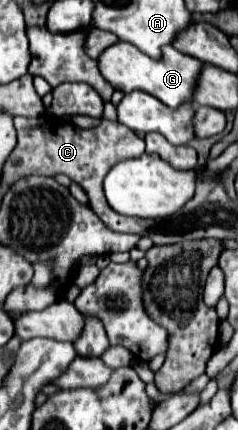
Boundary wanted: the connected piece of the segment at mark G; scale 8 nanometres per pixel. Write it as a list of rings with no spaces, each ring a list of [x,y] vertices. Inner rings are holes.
[[[120,41],[114,47],[108,47],[98,57],[100,73],[104,75],[104,79],[108,79],[108,83],[112,83],[114,89],[118,89],[122,93],[130,93],[134,89],[140,89],[144,93],[154,95],[156,99],[160,99],[168,107],[176,109],[182,103],[188,103],[194,99],[194,93],[198,87],[198,75],[204,65],[198,59],[184,55],[174,47],[164,47],[162,53],[164,53],[162,59],[150,59],[142,51],[138,51],[138,47],[134,47],[132,43]]]

